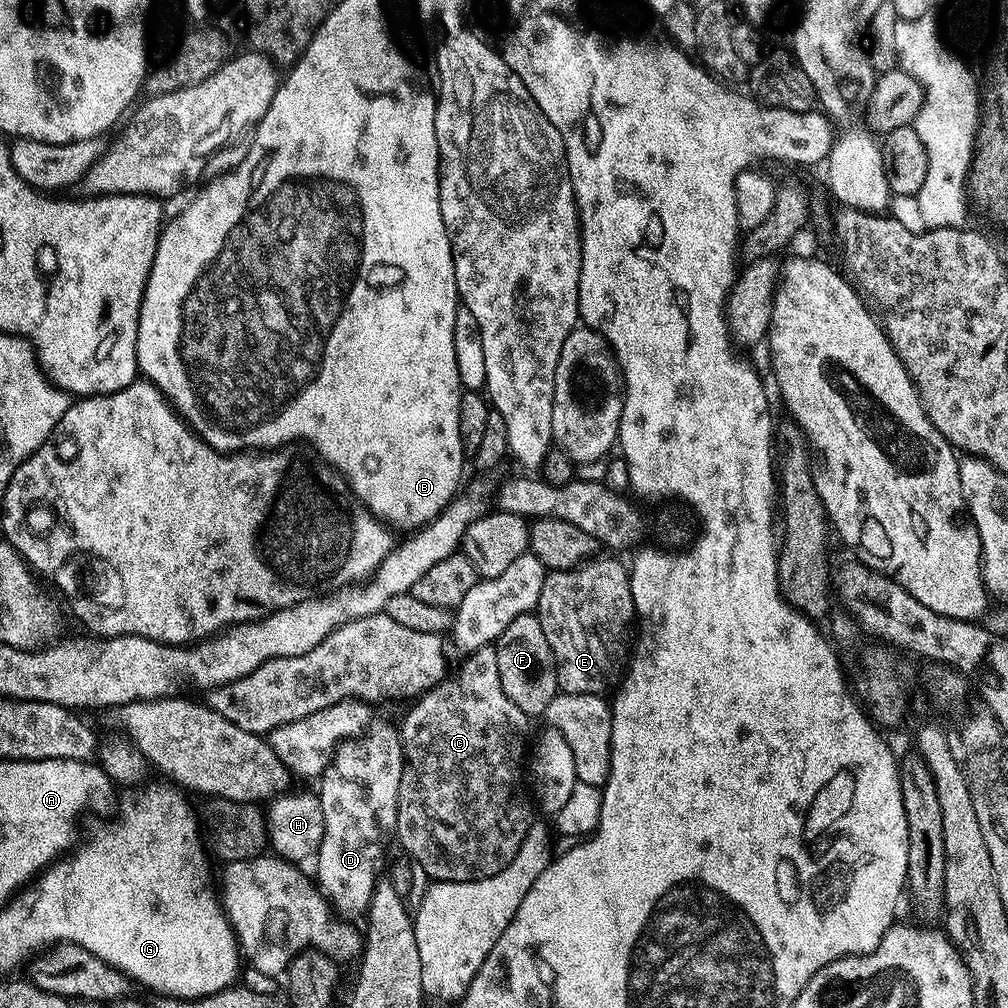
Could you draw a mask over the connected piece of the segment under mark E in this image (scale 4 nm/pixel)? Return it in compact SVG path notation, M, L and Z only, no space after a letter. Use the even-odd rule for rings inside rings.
M604 554L597 555L595 558L589 558L583 564L577 564L575 568L567 568L561 572L552 570L547 573L542 582L542 594L538 605L538 615L542 622L542 630L546 630L546 642L550 642L550 650L556 659L556 686L560 692L569 692L570 694L594 694L595 696L607 693L619 685L630 659L630 645L634 640L634 621L637 619L634 598L632 597L632 578L629 569L620 560L615 560L615 555Z

